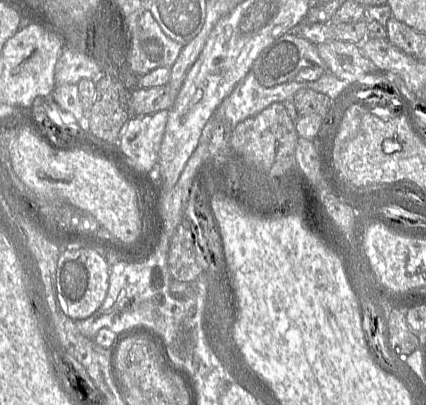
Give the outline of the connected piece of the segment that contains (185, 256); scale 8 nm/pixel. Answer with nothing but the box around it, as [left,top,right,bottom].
[168,209,202,282]

